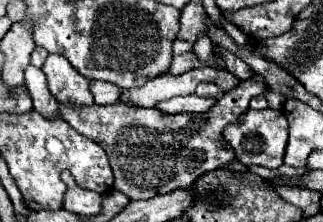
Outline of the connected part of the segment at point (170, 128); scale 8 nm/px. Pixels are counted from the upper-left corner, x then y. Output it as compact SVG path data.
M254 76L240 82L236 90L226 92L218 104L204 114L160 114L158 108L136 108L128 104L110 106L60 106L62 118L82 136L98 142L114 170L114 188L130 200L148 200L156 194L168 194L176 188L190 188L190 184L204 176L204 172L224 168L234 162L234 150L222 138L222 128L238 120L248 110L248 102L264 94L266 82Z

